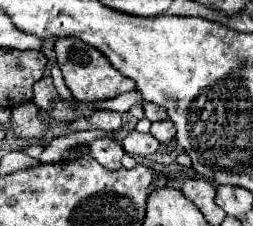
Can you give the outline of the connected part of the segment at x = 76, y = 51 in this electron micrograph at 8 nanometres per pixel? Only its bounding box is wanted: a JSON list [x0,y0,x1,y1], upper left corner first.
[55,37,135,103]

